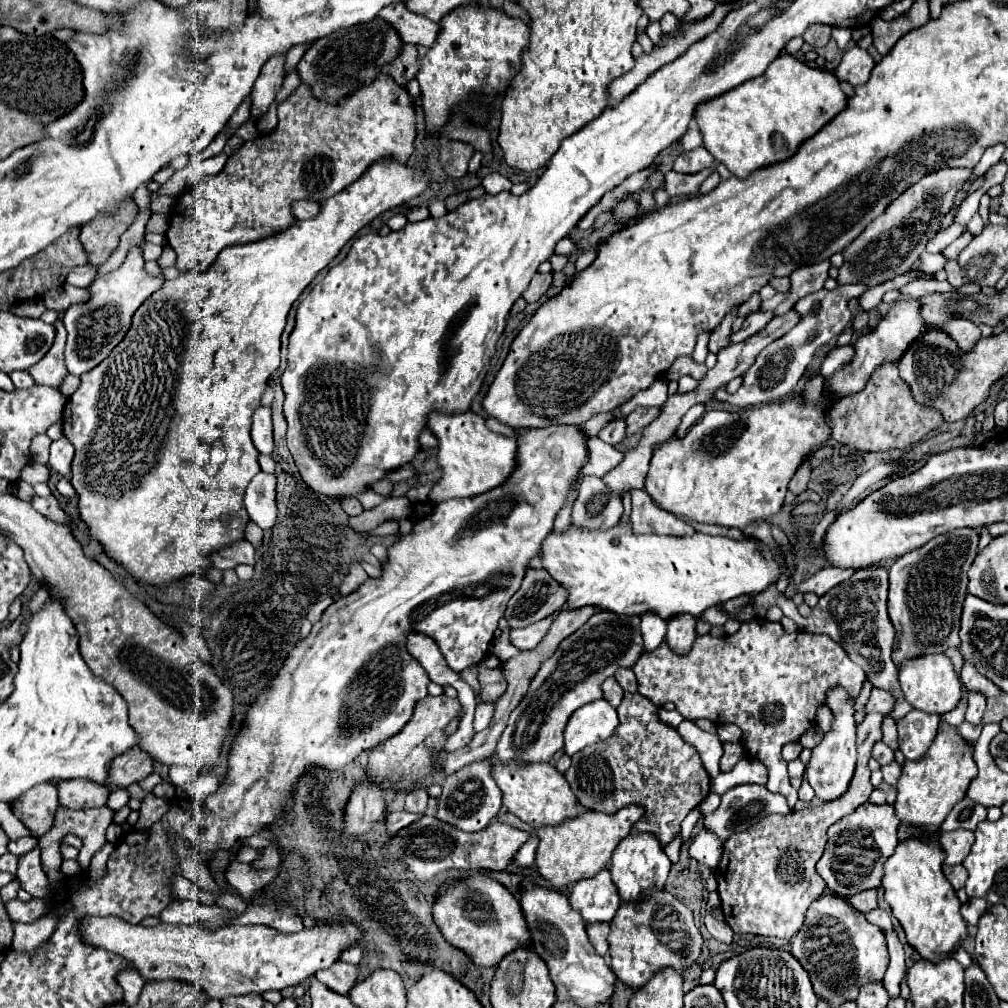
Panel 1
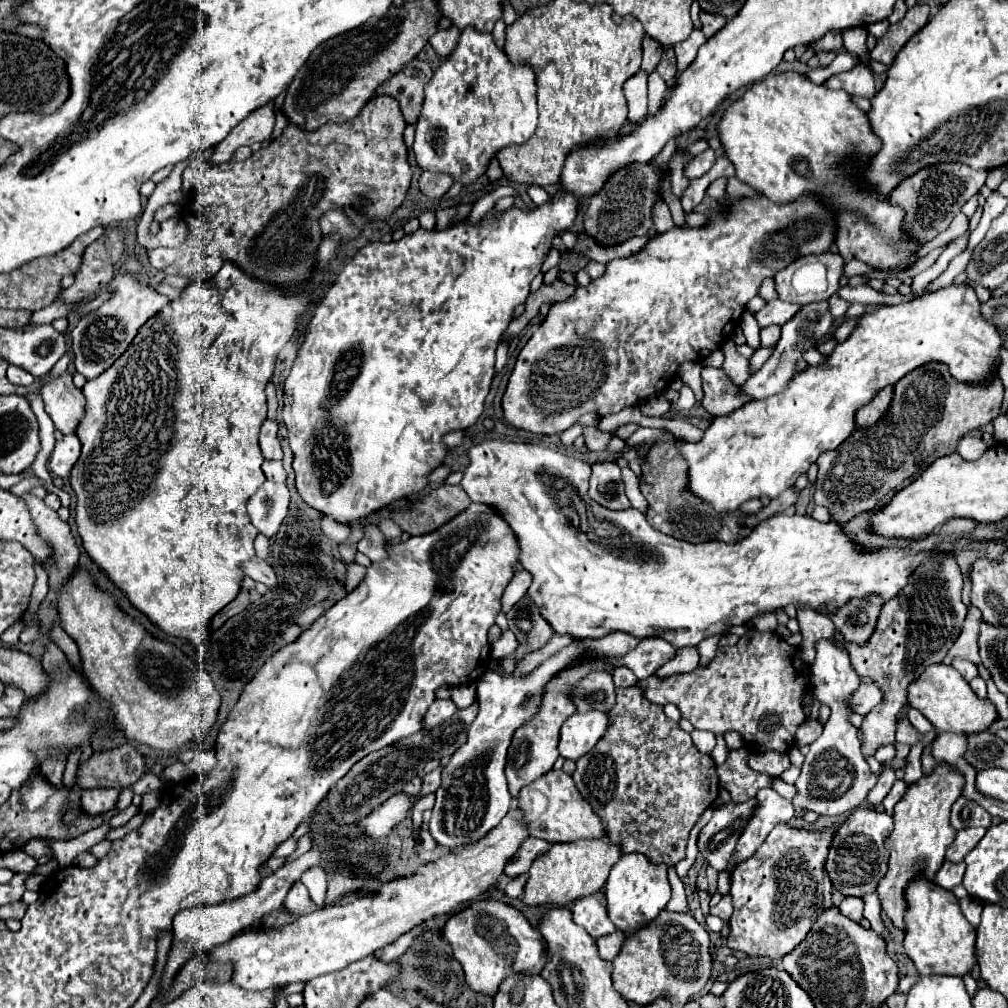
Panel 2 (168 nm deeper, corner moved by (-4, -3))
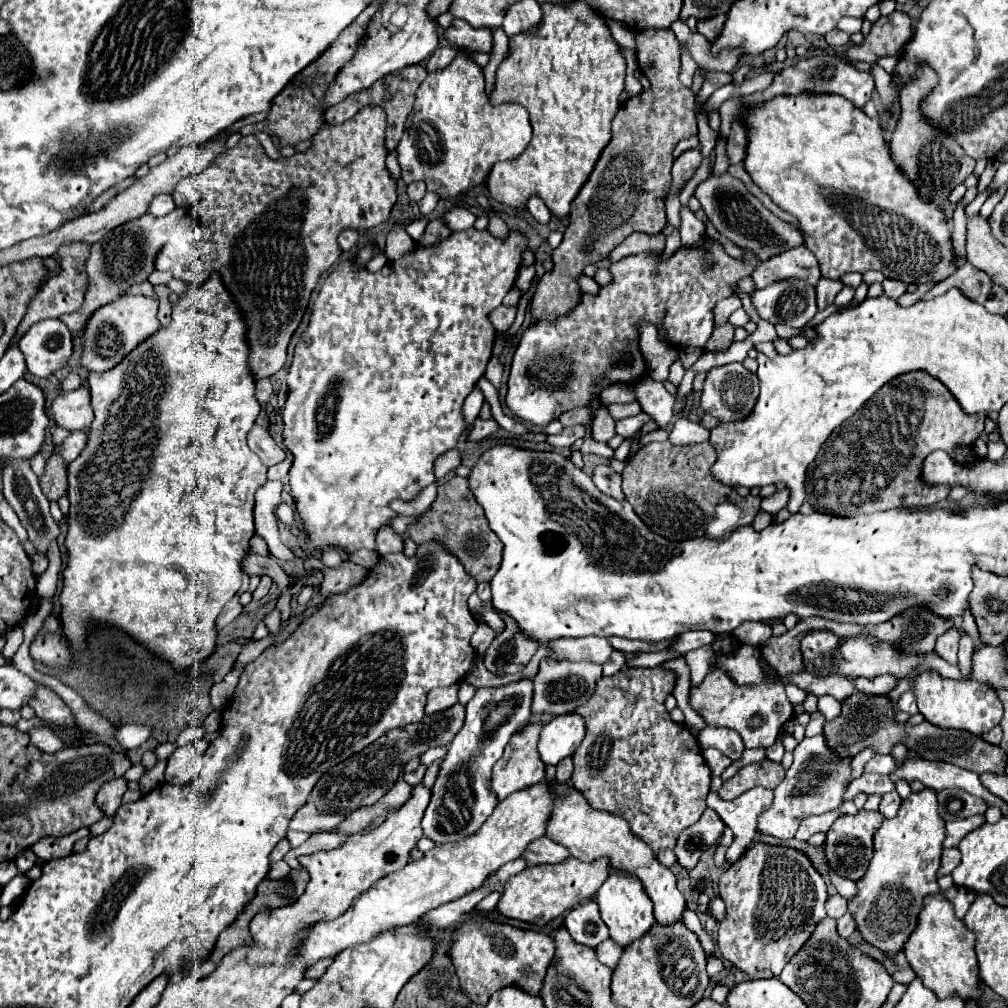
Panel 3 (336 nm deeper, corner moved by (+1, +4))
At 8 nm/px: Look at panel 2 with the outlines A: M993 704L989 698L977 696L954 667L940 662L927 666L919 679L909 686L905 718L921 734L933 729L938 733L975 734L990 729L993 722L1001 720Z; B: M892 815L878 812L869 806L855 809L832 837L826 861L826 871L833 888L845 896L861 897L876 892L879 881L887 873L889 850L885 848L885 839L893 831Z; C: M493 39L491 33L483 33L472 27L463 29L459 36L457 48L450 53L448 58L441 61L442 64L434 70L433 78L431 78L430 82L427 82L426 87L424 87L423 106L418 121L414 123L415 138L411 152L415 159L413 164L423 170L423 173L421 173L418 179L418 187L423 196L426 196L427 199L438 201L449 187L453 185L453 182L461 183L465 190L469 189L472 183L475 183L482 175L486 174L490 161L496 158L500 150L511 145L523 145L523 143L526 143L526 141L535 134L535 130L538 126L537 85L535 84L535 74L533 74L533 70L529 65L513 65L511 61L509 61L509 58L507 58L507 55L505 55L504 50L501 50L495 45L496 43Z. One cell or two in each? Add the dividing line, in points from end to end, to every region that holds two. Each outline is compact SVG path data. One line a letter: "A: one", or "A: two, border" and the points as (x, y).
A: two, border (908, 706), (910, 705), (915, 708), (934, 728)
B: one
C: two, border (423, 172), (426, 170), (444, 173), (449, 175), (454, 181)

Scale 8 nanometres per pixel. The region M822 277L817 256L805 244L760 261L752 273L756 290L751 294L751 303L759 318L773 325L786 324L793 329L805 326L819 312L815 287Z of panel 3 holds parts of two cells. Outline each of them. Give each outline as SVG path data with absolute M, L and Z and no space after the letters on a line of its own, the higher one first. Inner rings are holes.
M805 244L771 256L769 260L760 261L759 266L752 273L756 289L766 288L781 280L795 279L808 283L810 287L817 287L822 277L817 256Z
M795 279L756 289L751 294L751 303L761 320L773 325L786 324L797 330L819 312L815 287Z

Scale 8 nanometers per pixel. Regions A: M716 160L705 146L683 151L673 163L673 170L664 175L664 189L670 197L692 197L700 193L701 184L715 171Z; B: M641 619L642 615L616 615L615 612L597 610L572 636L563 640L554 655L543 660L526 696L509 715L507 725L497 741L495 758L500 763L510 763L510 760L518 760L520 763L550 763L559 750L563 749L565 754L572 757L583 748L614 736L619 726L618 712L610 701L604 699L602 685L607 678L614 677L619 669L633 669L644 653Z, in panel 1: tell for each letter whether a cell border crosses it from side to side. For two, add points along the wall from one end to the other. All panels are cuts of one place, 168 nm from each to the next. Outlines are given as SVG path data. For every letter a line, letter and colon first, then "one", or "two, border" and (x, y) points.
A: two, border (714, 168), (704, 168), (694, 173), (680, 173), (672, 170)
B: two, border (603, 698), (600, 697), (581, 705), (568, 718), (564, 727), (563, 748)

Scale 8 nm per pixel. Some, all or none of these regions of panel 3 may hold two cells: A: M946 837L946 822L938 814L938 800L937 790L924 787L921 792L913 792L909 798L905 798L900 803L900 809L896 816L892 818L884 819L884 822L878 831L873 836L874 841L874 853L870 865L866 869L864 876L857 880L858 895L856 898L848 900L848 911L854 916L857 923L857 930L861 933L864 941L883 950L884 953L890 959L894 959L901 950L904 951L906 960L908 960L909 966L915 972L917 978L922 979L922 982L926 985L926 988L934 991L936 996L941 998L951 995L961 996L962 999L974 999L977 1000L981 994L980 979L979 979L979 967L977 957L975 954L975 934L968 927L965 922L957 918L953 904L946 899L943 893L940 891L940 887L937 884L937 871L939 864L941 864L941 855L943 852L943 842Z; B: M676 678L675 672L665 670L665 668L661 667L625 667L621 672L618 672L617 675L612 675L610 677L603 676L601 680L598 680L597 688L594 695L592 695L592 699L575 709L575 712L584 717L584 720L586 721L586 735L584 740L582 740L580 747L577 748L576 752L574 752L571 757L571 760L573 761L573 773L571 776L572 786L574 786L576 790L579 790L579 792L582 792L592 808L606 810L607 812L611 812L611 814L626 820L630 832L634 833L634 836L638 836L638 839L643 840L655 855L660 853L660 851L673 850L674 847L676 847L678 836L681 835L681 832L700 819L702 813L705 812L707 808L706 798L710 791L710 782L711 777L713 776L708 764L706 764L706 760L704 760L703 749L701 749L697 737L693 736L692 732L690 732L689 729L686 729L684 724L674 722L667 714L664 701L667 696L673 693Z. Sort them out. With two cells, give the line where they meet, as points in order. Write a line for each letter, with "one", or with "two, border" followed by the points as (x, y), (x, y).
A: two, border (940, 892), (937, 891), (929, 894), (922, 900), (915, 925), (905, 941), (903, 949)
B: one

